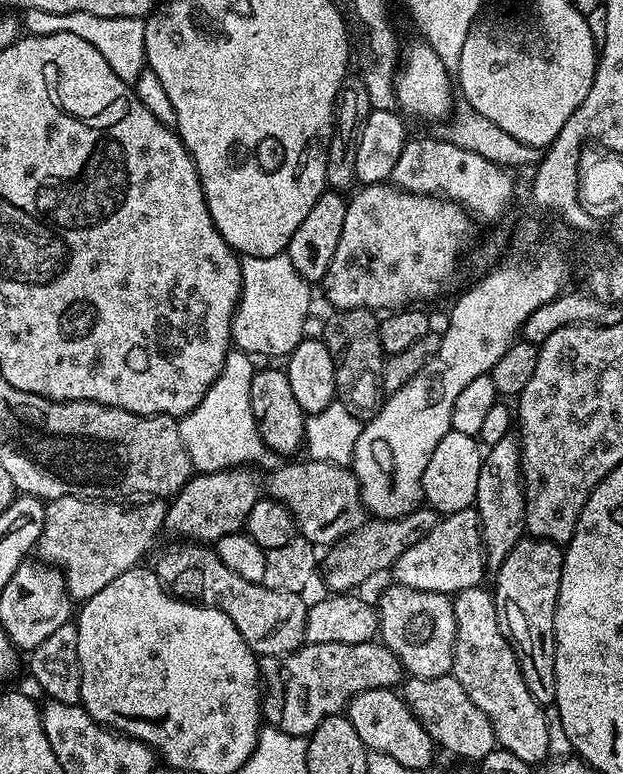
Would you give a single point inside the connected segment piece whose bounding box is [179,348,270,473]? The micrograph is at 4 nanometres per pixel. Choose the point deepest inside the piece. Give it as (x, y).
(221, 432)

